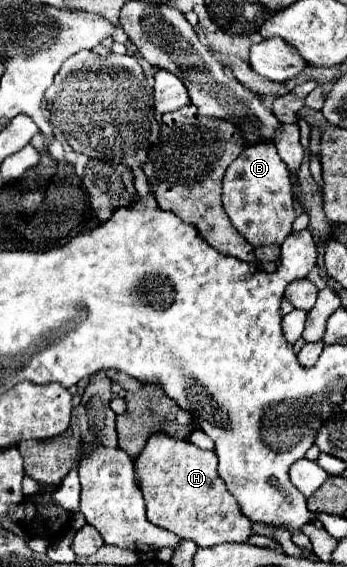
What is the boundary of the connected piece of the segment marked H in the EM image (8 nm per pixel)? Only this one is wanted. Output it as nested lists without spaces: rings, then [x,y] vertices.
[[[163,431],[153,433],[135,459],[135,477],[145,499],[147,519],[153,525],[173,531],[181,539],[191,539],[199,547],[247,541],[251,535],[251,521],[237,509],[237,501],[217,477],[217,455],[213,451],[173,439]]]

